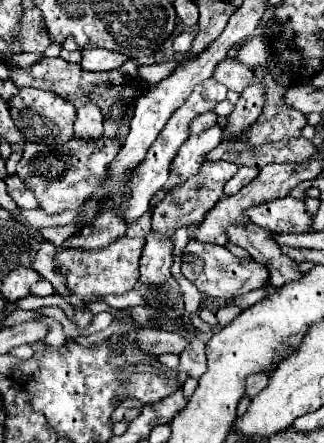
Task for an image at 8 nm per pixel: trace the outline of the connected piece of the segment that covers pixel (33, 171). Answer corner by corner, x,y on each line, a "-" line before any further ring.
73,138
73,142
61,146
27,144
23,158
17,164
17,176
37,194
39,208
43,208
47,214
61,214
65,210
79,208
97,188
105,184
107,166
117,156
117,150
117,138
99,138
97,142
81,142

